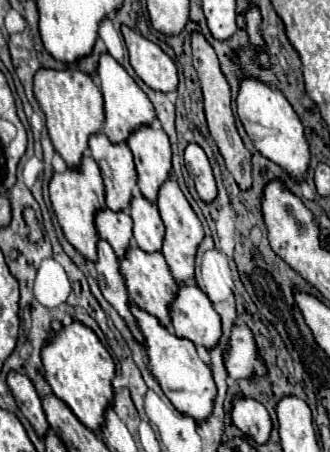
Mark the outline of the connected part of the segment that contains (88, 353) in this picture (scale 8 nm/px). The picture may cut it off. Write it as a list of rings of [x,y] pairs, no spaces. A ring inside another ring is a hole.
[[[74,321],[68,329],[62,329],[62,333],[58,333],[50,345],[42,349],[42,365],[44,377],[54,395],[70,407],[70,411],[84,427],[100,435],[106,419],[106,409],[110,409],[114,403],[112,379],[116,375],[116,365],[96,333]]]

